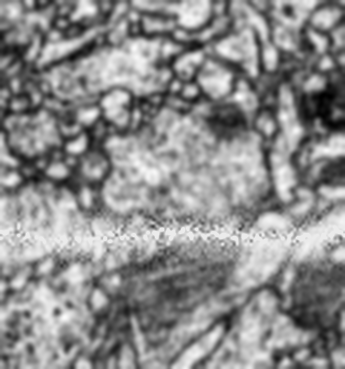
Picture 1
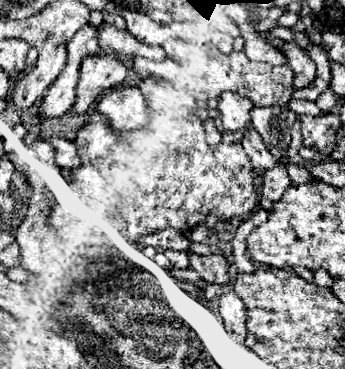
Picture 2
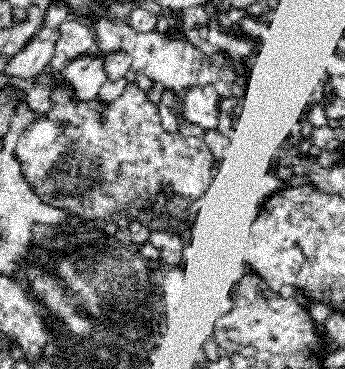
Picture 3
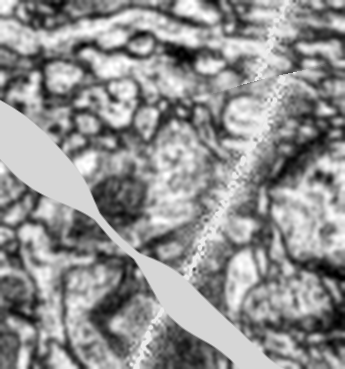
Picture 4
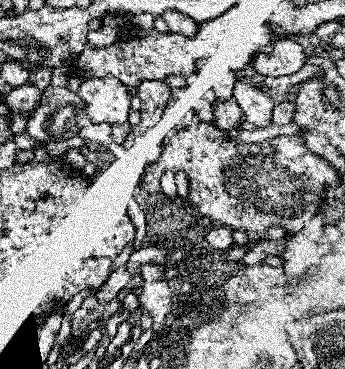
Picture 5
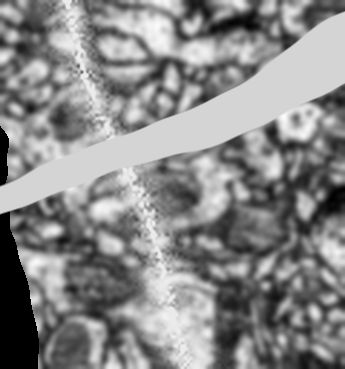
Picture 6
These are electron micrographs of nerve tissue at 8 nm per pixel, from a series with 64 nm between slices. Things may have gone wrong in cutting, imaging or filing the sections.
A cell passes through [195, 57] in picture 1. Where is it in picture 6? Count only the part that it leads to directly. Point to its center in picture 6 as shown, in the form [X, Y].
[172, 76]

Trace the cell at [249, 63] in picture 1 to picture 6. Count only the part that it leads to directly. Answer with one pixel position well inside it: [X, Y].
[116, 49]

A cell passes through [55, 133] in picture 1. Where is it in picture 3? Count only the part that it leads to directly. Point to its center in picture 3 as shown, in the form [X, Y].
[329, 140]

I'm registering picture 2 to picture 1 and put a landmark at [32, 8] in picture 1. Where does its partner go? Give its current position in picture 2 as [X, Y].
[312, 2]

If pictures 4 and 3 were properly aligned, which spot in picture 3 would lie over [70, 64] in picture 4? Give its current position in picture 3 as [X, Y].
[76, 36]

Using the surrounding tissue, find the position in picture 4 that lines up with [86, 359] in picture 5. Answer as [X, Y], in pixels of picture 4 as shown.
[309, 341]

